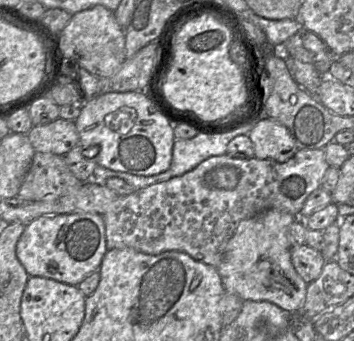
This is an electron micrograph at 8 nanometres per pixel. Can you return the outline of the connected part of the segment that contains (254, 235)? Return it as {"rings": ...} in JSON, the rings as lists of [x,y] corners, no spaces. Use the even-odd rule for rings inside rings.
{"rings":[[[269,209],[238,224],[217,267],[225,292],[243,301],[269,301],[289,313],[298,311],[304,305],[308,284],[292,264],[288,240],[289,228],[297,218],[299,216]]]}

